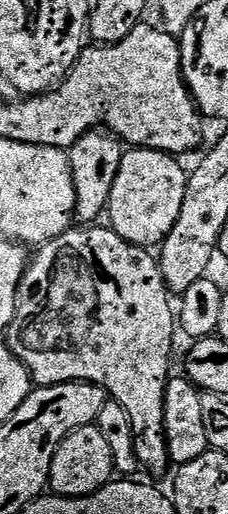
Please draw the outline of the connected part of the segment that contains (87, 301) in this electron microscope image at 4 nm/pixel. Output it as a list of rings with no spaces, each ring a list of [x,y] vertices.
[[[82,226],[75,230],[67,231],[64,237],[67,252],[54,264],[54,273],[50,276],[50,289],[46,292],[46,305],[42,308],[42,313],[27,326],[22,332],[22,345],[17,345],[18,357],[22,359],[26,369],[30,371],[30,379],[39,388],[56,386],[64,382],[73,380],[86,380],[90,384],[99,384],[106,391],[109,399],[120,402],[124,410],[128,410],[130,425],[134,431],[134,449],[138,455],[139,465],[150,472],[162,472],[166,467],[171,467],[172,461],[168,442],[166,441],[166,423],[164,422],[164,398],[166,397],[166,385],[171,379],[170,373],[170,351],[174,348],[174,328],[176,332],[176,308],[170,305],[171,293],[166,287],[162,270],[158,267],[158,261],[153,255],[149,256],[145,247],[129,244],[124,238],[120,238],[109,226]]]

